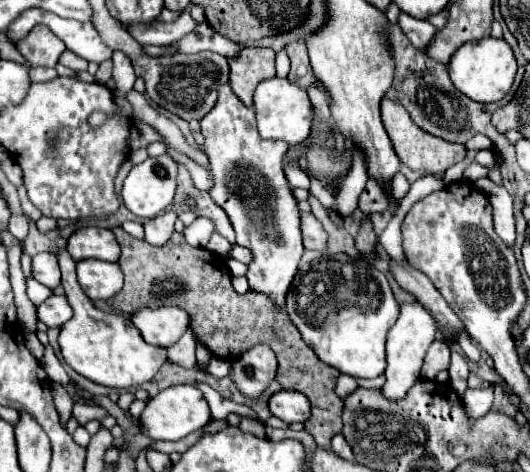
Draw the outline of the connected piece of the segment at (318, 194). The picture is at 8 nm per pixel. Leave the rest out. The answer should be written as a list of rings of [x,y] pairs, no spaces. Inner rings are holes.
[[[309,176],[310,188],[309,192],[314,195],[325,209],[333,208],[335,204],[335,197],[325,189],[318,180],[315,180],[312,176]]]

